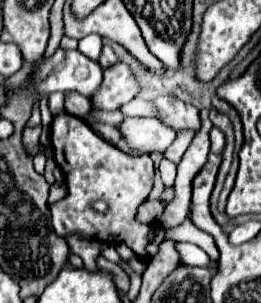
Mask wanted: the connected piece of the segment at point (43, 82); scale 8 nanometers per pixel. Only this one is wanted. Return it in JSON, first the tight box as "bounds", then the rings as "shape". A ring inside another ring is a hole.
{"bounds":[27,48,102,127],"shape":[[[58,48],[50,58],[44,58],[38,62],[36,72],[32,74],[32,82],[28,82],[28,86],[32,86],[32,92],[36,92],[38,100],[32,106],[32,114],[27,122],[27,127],[34,127],[41,123],[40,100],[44,96],[50,96],[52,92],[66,92],[66,90],[78,90],[82,96],[92,98],[92,94],[100,88],[102,84],[102,68],[98,62],[86,58],[84,54],[80,54],[78,50],[64,50]],[[66,88],[66,90],[60,90]]]}

